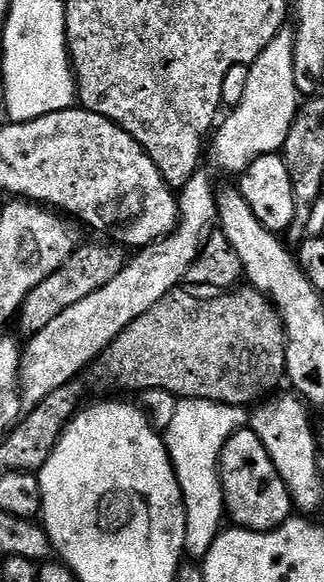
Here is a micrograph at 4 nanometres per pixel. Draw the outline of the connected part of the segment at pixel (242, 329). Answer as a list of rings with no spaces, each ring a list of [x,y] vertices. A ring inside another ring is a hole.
[[[241,285],[236,289],[214,294],[217,295],[214,299],[200,299],[199,296],[192,295],[192,293],[197,293],[185,290],[172,291],[170,295],[163,297],[163,301],[159,301],[159,305],[151,305],[151,309],[147,309],[147,313],[143,313],[143,317],[135,317],[135,321],[131,321],[131,325],[127,325],[127,329],[123,329],[123,333],[119,333],[119,337],[115,337],[115,341],[111,341],[109,348],[99,356],[95,363],[95,368],[97,367],[98,373],[101,374],[102,381],[118,383],[123,390],[134,391],[134,393],[140,393],[147,389],[167,389],[167,393],[176,395],[178,400],[206,399],[216,403],[226,403],[232,407],[244,408],[273,395],[280,388],[277,386],[281,382],[283,384],[286,382],[287,376],[285,373],[285,326],[272,301],[262,291],[257,291],[256,288],[248,285]]]

